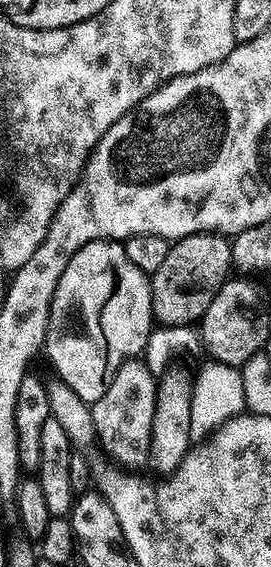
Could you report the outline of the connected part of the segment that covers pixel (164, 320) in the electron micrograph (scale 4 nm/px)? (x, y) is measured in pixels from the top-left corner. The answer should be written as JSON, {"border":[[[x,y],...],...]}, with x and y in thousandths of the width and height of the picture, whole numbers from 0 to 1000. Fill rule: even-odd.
{"border":[[[808,407],[705,411],[631,427],[598,471],[554,483],[565,561],[594,575],[705,575],[734,568],[860,474],[852,423]]]}

